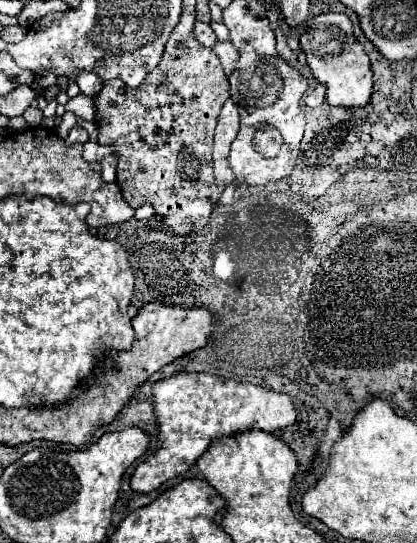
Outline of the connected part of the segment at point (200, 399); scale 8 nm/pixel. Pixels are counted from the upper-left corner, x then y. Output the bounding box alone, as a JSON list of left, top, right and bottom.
[131,372,297,494]

